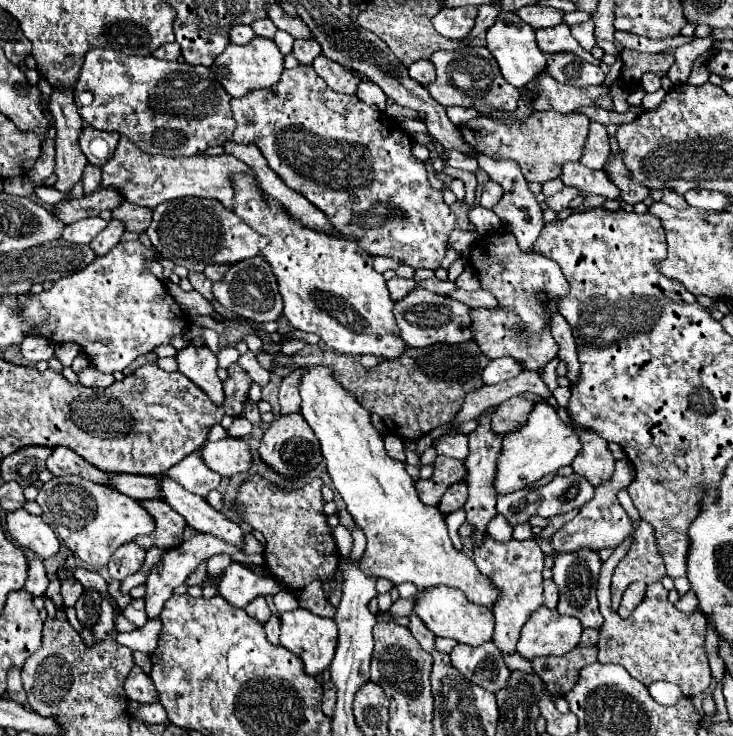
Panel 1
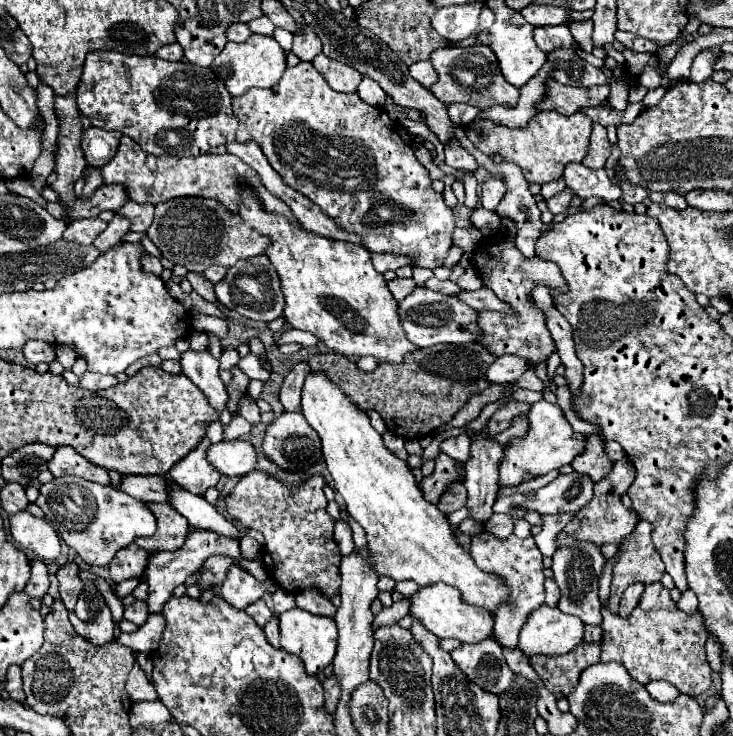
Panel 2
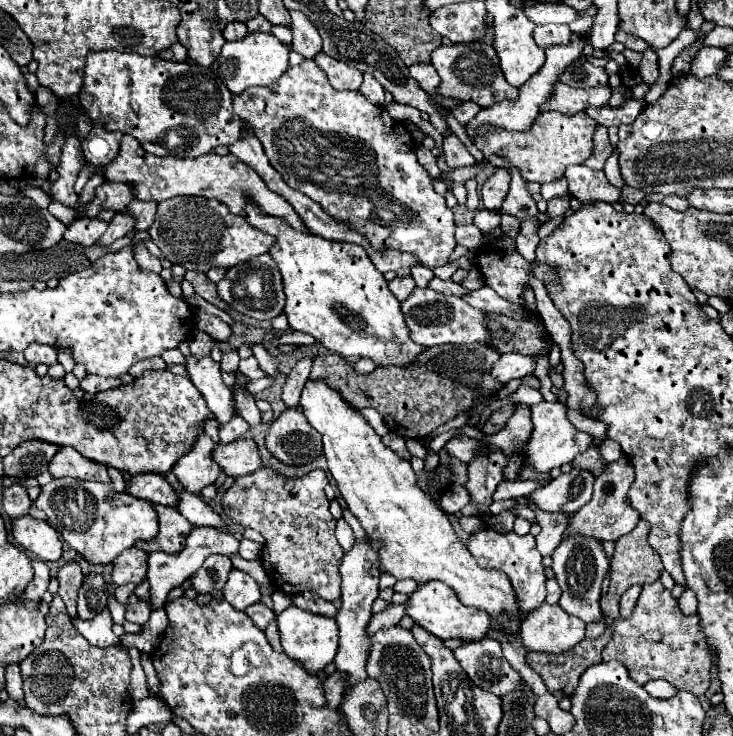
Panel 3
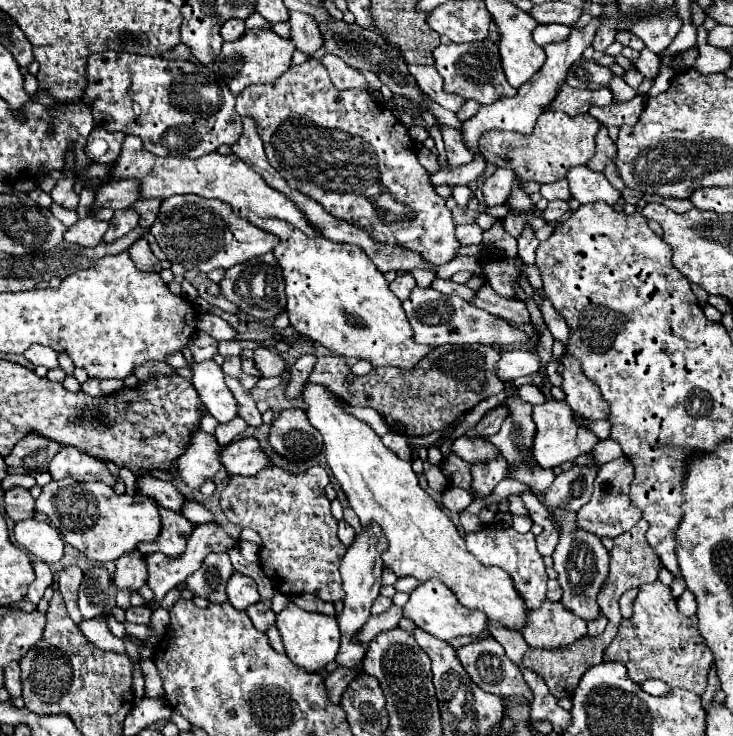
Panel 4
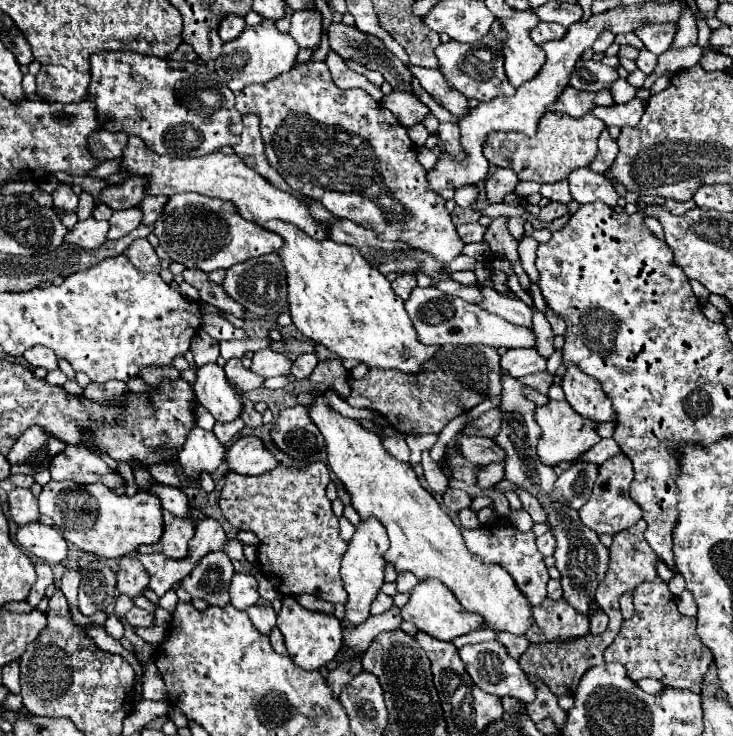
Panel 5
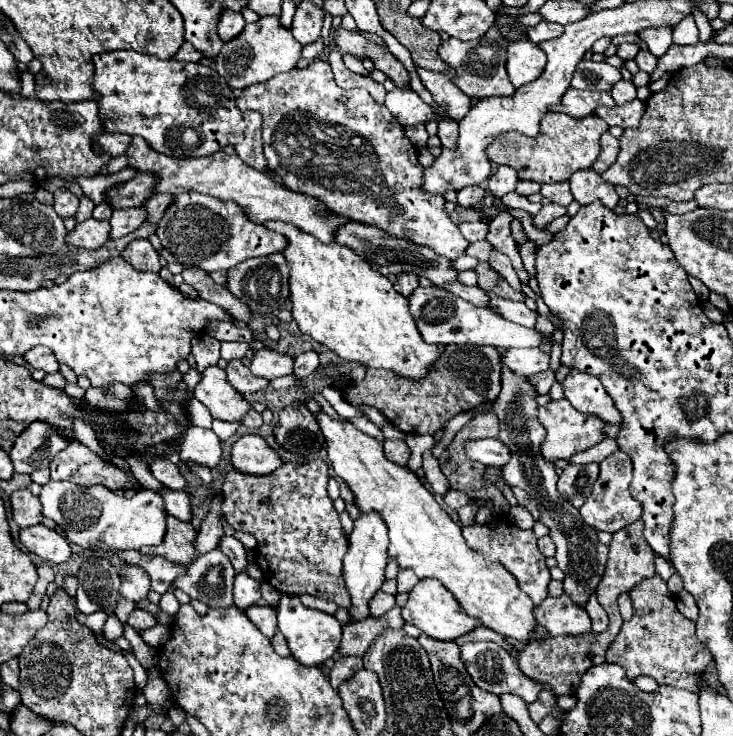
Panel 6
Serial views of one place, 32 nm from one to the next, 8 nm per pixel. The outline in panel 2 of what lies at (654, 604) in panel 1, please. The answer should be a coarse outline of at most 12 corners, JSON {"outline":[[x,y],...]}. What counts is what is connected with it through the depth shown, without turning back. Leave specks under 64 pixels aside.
{"outline":[[600,577],[602,662],[640,684],[710,686],[702,616],[682,618],[670,592],[646,584],[630,618],[608,612]]}

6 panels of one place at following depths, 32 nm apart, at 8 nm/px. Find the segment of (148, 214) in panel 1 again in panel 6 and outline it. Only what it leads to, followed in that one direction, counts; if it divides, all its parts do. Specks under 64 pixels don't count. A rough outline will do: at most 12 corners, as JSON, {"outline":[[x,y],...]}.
{"outline":[[162,192],[146,200],[148,222],[158,222],[174,194]]}

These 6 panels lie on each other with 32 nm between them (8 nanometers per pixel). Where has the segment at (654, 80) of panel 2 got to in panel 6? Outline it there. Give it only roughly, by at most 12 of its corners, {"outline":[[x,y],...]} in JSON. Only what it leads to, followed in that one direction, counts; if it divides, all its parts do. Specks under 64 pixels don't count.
{"outline":[[640,50],[634,60],[640,70],[652,74],[658,58]]}

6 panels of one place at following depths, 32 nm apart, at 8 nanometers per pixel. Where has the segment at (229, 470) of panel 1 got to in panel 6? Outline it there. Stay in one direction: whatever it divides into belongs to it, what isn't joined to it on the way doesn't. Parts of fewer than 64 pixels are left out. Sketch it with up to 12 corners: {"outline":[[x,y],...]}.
{"outline":[[260,434],[232,446],[240,472],[268,474],[284,462]]}

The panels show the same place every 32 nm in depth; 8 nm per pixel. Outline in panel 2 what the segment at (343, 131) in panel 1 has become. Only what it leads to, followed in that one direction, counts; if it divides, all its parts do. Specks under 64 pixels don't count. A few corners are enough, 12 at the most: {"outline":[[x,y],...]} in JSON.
{"outline":[[312,62],[232,100],[284,182],[438,268],[454,214],[384,108]]}

